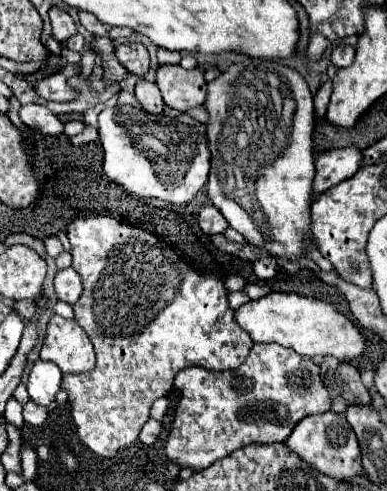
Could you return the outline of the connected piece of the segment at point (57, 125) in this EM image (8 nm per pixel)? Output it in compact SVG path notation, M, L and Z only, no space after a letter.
M26 104L20 108L20 120L32 128L38 130L42 134L48 136L58 136L64 130L64 124L46 108L40 104Z

